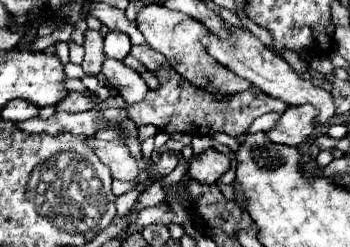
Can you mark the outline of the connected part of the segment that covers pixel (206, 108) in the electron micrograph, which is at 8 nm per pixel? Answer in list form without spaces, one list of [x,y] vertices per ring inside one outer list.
[[[134,45],[130,51],[138,61],[142,61],[149,71],[156,73],[162,79],[162,87],[156,91],[148,91],[148,95],[144,97],[144,101],[140,103],[126,103],[124,99],[120,99],[120,95],[110,97],[108,101],[102,103],[100,109],[106,107],[124,107],[128,117],[136,123],[136,125],[154,125],[158,131],[164,131],[168,135],[172,133],[188,133],[188,135],[214,135],[218,131],[228,133],[228,135],[238,135],[244,133],[250,123],[264,115],[264,113],[272,113],[272,111],[284,111],[288,105],[284,101],[278,99],[268,99],[268,95],[264,95],[260,89],[250,87],[246,93],[242,95],[230,95],[228,99],[212,99],[212,95],[192,87],[192,83],[188,83],[186,79],[182,79],[178,73],[170,73],[164,65],[166,59],[164,55],[156,53],[154,49],[150,49],[148,45]]]

